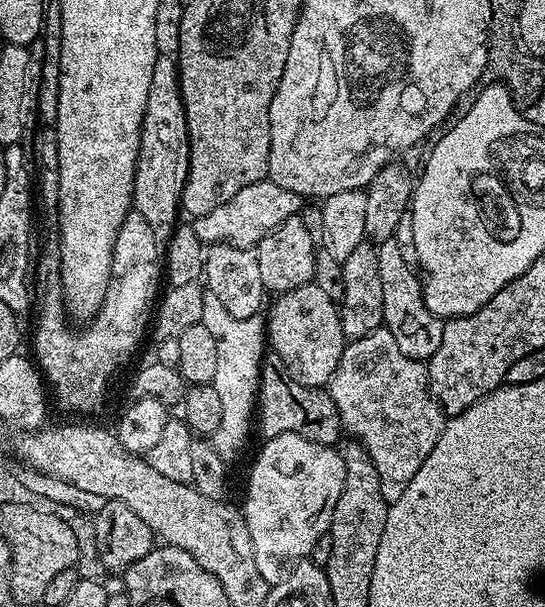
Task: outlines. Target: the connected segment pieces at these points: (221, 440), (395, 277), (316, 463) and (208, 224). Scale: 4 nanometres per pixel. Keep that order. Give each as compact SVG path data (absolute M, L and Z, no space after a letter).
M205 291L202 302L202 323L218 342L218 350L222 354L222 366L214 373L212 385L218 390L218 398L222 402L222 426L210 437L211 444L223 458L230 458L235 452L244 448L248 440L248 431L254 428L254 413L258 408L260 390L260 365L266 355L266 320L257 314L246 318L234 318L226 314L222 302L214 298L214 294Z
M395 238L382 242L377 248L378 275L382 277L382 314L383 327L394 334L394 342L398 342L398 350L406 354L406 358L426 362L438 350L442 342L444 320L430 314L424 301L424 285L417 269L402 258L402 249Z
M298 434L270 436L263 443L256 461L252 464L252 473L248 476L248 493L244 496L242 511L246 526L250 530L250 542L254 542L254 562L258 562L258 571L262 578L275 582L281 579L280 567L287 560L296 562L307 557L304 555L320 539L325 539L331 526L334 506L337 505L343 483L346 482L346 466L343 455L335 447L310 442Z
M270 179L259 180L243 190L238 190L230 202L222 202L222 206L214 206L210 214L197 216L191 221L191 226L198 238L206 245L233 244L239 248L255 249L266 234L270 234L286 218L300 216L300 207L306 204L305 197L294 194L294 190L286 190L286 186L278 186L278 182Z

